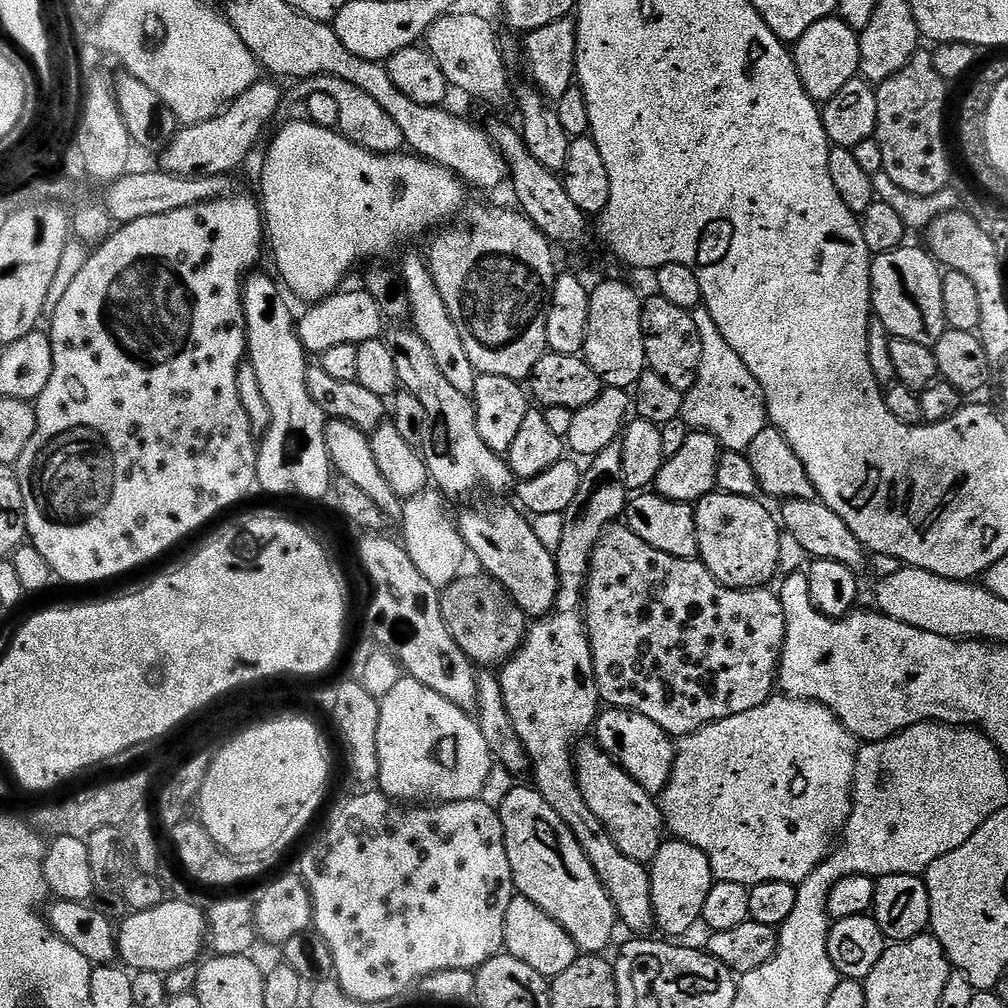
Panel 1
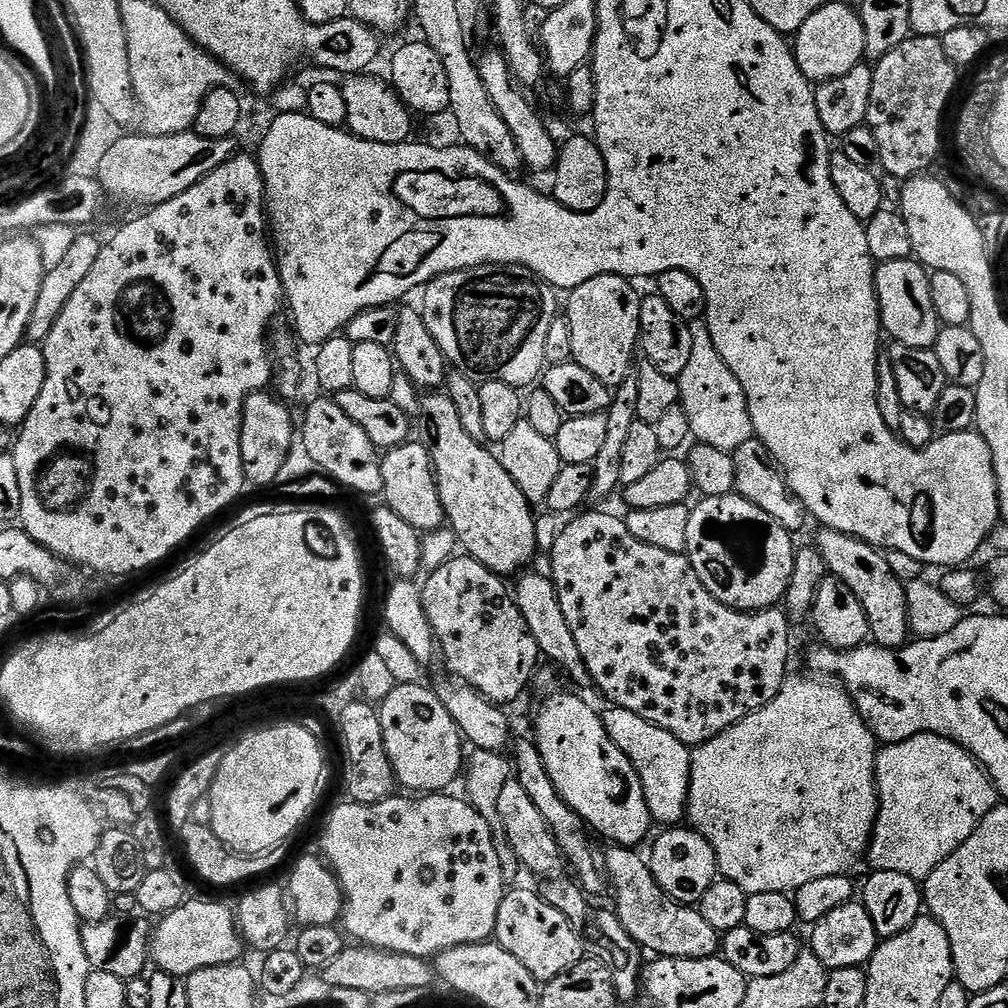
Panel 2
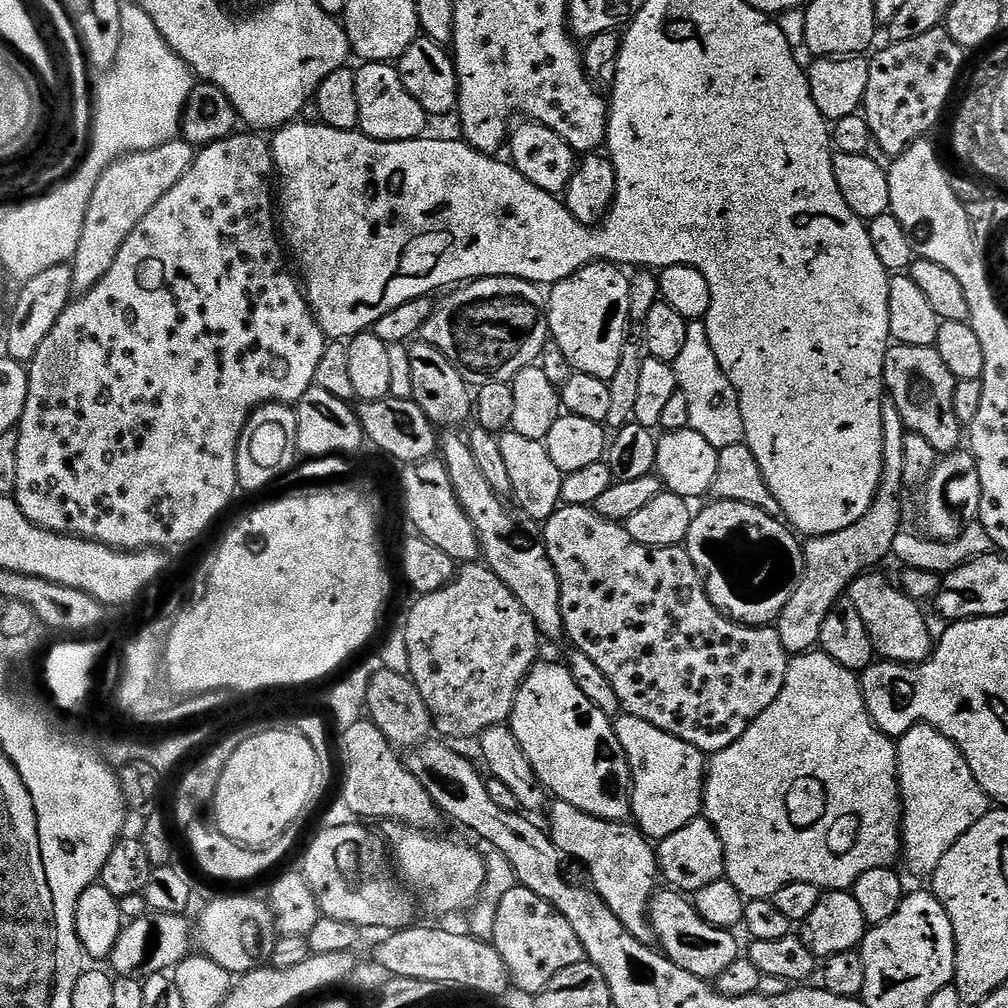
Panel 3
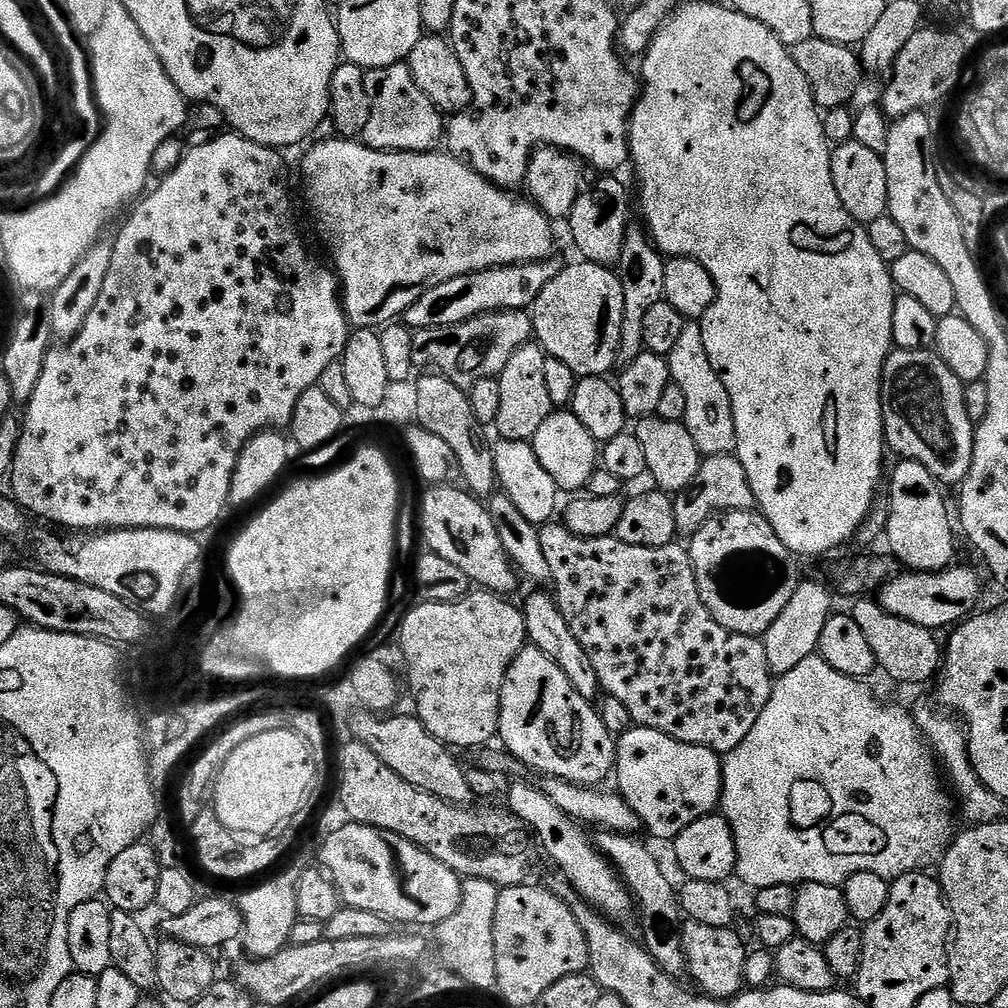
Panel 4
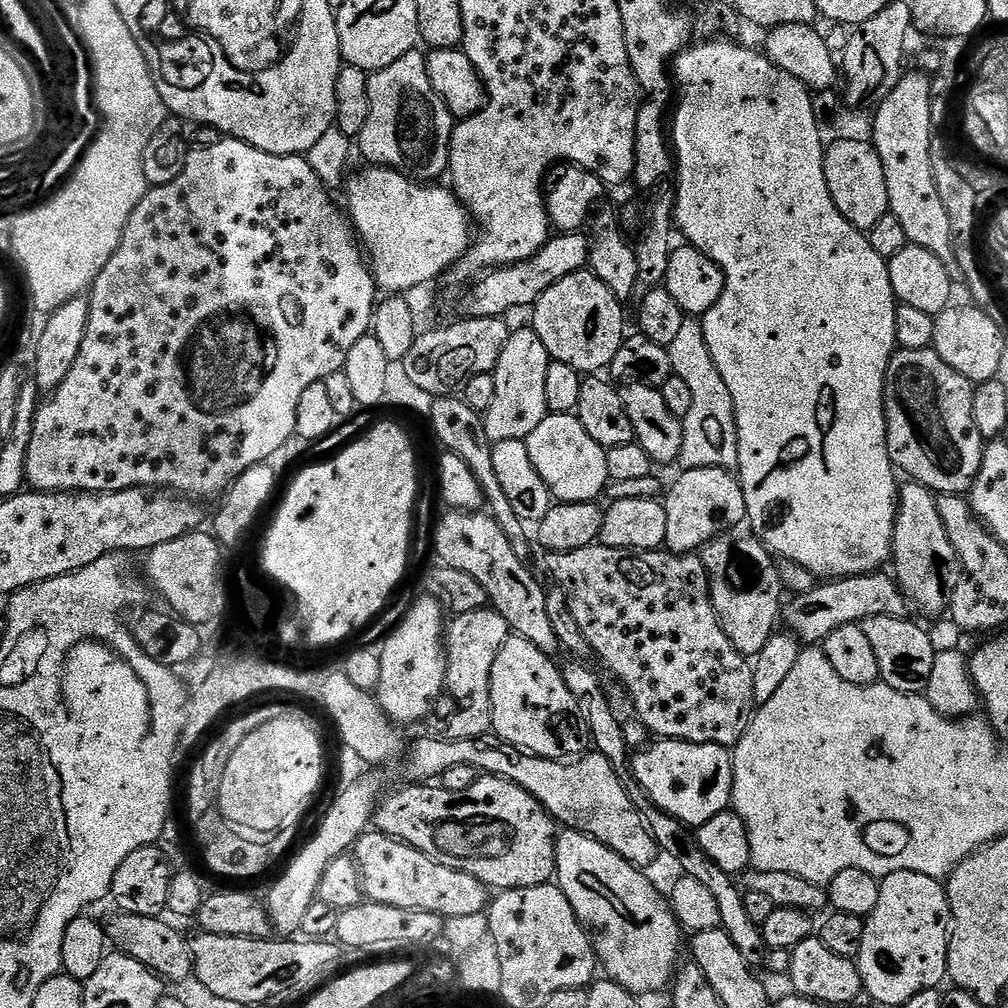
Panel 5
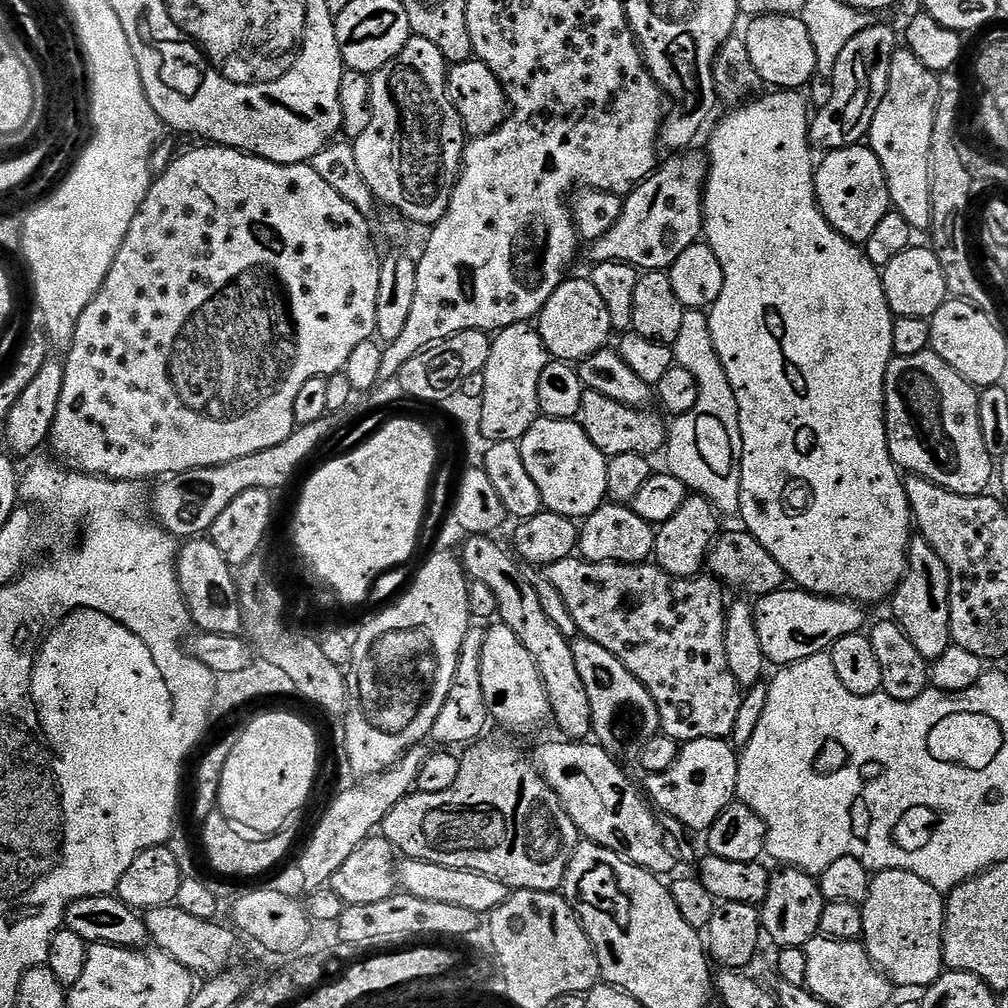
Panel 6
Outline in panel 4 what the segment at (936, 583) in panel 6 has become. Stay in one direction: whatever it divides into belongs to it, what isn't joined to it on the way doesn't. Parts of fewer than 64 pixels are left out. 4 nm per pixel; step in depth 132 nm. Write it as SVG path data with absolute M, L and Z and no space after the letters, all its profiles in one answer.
M900 460L897 468L893 470L892 477L887 477L888 498L888 525L886 537L888 536L887 551L900 561L901 565L909 572L941 572L943 568L953 567L956 556L956 536L954 531L954 516L948 513L948 504L944 501L945 489L939 480L922 466L922 462L913 460Z

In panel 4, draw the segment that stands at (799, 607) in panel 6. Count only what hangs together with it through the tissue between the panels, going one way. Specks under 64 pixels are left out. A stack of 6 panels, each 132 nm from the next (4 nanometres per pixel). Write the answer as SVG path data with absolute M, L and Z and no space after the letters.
M953 566L943 568L941 572L901 571L899 576L880 587L878 599L882 610L906 618L906 622L914 622L914 626L941 630L951 629L973 615L981 607L980 595L983 592L984 584L974 569Z

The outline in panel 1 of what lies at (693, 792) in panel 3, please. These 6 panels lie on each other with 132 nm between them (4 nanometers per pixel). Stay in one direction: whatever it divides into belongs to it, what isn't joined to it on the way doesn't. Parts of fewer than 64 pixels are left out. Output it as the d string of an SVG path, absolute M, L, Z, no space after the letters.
M605 707L597 716L594 725L594 740L602 751L615 756L616 761L646 790L651 796L659 797L670 782L672 767L676 761L676 744L658 722L650 722L646 714L634 710Z

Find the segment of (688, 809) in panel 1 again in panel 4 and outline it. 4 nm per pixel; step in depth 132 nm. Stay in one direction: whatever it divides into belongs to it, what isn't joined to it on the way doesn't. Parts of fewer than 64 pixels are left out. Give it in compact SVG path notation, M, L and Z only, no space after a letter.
M813 654L804 661L799 662L794 670L790 670L789 673L781 675L779 679L773 683L770 702L766 702L766 710L762 710L762 715L758 717L758 722L754 722L754 730L750 730L750 734L746 734L746 738L742 738L742 742L738 742L738 746L733 752L727 753L727 755L723 757L724 781L722 782L718 808L723 816L730 822L730 830L734 834L734 842L736 843L735 879L737 881L740 879L749 890L765 888L766 886L782 886L783 884L791 884L793 886L802 884L834 884L843 886L851 876L854 874L862 874L863 872L878 874L884 880L891 882L897 880L900 876L905 876L911 872L931 869L931 864L933 867L939 865L940 861L943 860L945 852L947 852L948 847L952 844L952 841L958 832L958 827L956 828L955 822L952 821L952 804L954 808L953 797L950 795L947 787L944 789L943 786L940 785L941 773L938 771L937 761L934 759L933 753L930 751L924 737L921 736L920 732L917 730L916 720L912 717L911 711L905 710L905 712L903 712L902 709L895 708L892 704L883 704L883 702L880 701L866 685L867 683L865 683L864 680L855 680L846 674L838 674L838 670L834 670L834 666L830 666L830 662L826 662L818 654Z

